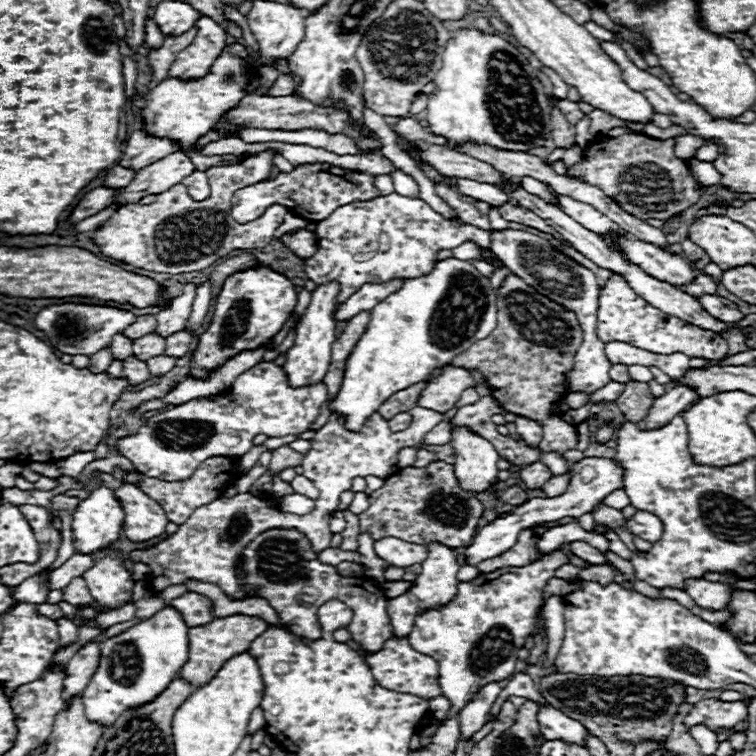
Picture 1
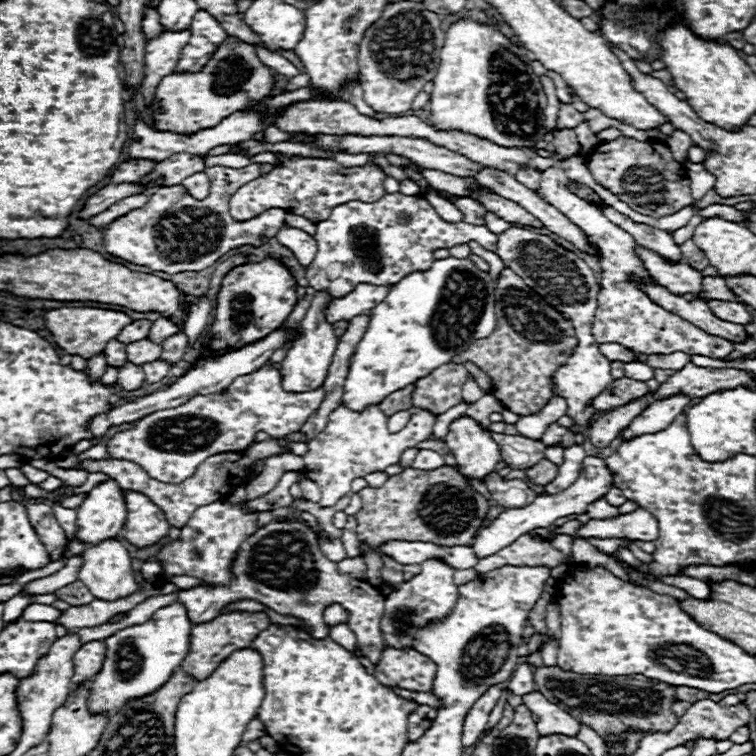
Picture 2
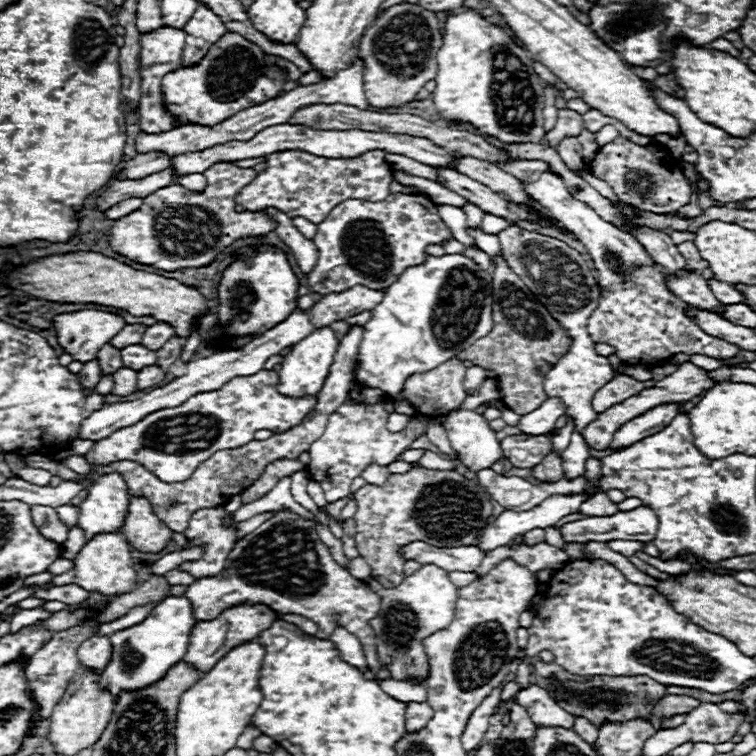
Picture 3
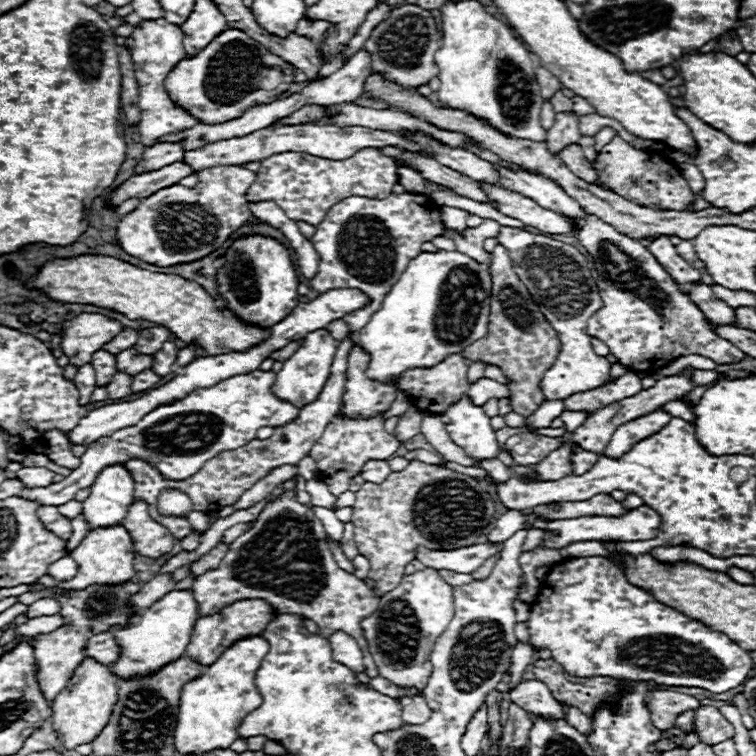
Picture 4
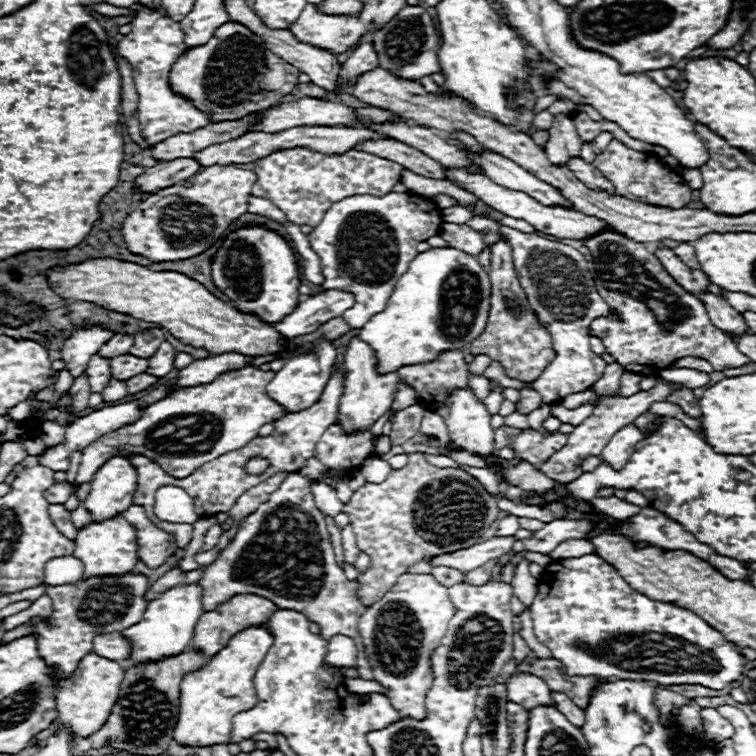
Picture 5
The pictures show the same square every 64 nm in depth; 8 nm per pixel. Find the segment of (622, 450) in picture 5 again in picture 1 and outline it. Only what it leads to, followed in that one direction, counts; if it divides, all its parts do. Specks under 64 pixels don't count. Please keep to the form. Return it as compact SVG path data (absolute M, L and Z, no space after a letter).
M678 384L652 404L648 416L642 422L638 422L638 428L642 428L642 430L660 428L660 426L668 424L674 416L678 416L688 404L692 404L698 398L700 396L694 388L690 388L686 384Z

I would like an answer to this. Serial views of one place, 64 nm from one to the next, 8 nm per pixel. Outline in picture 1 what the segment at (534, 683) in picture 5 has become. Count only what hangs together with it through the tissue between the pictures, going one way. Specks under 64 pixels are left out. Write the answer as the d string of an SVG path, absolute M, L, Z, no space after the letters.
M548 706L540 708L538 712L538 726L544 740L562 740L562 742L574 742L578 746L586 746L586 736L590 734L586 726L582 726L578 720L568 718L560 710Z

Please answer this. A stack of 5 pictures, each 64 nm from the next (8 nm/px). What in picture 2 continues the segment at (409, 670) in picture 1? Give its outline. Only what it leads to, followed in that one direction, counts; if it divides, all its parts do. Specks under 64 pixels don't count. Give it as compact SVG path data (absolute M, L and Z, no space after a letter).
M388 646L374 666L374 676L390 688L398 686L412 692L432 692L436 664L416 650L396 650Z

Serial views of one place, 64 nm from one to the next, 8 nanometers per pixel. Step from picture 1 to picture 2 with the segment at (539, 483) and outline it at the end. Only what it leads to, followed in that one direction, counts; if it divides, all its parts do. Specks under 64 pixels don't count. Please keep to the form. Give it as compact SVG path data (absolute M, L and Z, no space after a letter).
M540 460L538 464L534 464L534 466L526 468L524 472L526 472L526 476L528 476L528 480L530 480L532 484L544 486L544 484L548 484L550 480L554 480L554 478L556 478L558 468L556 468L556 464L548 462L548 460Z

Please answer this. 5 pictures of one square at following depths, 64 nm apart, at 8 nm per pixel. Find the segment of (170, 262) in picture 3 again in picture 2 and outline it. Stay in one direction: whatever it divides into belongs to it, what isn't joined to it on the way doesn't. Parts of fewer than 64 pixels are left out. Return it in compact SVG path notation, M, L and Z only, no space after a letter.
M248 164L244 168L208 168L210 194L204 200L194 200L182 184L158 188L144 208L134 208L108 224L108 228L104 230L106 252L158 272L178 274L186 270L208 268L232 248L240 248L246 244L266 244L266 238L274 238L276 232L282 228L286 210L270 208L248 222L236 222L228 212L228 202L232 194L240 186L256 180L260 176L260 166L262 164Z

